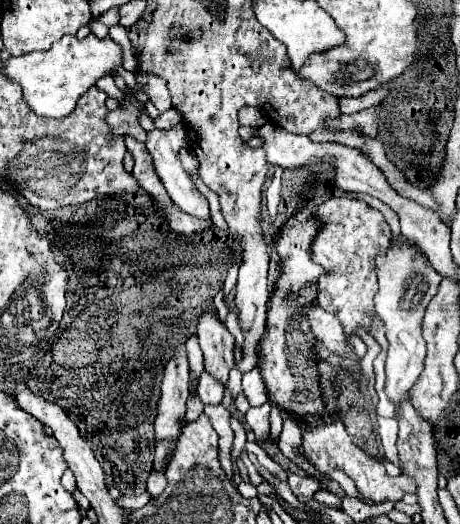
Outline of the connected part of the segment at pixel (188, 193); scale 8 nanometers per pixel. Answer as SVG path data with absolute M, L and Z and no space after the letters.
M176 124L172 130L156 130L156 128L154 128L152 132L148 132L146 150L150 152L152 162L154 162L154 170L156 170L158 178L162 180L162 184L164 184L168 196L172 198L172 202L174 202L180 210L184 210L184 212L188 212L188 214L192 214L192 216L196 216L196 218L210 220L208 200L194 188L194 184L192 184L188 172L182 168L180 158L178 158L178 150L180 150L186 142L188 142L188 132L186 132L186 126L184 126L184 124Z

